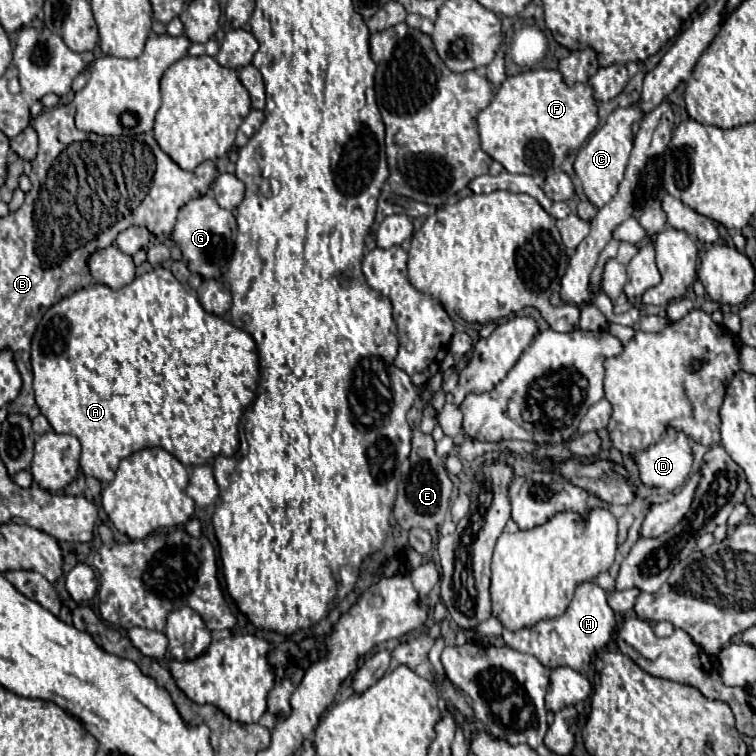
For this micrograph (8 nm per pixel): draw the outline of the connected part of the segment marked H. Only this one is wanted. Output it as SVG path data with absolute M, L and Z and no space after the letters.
M581 583L575 589L571 603L561 617L539 621L533 627L519 629L517 633L509 633L509 635L503 633L503 637L511 649L537 657L543 667L555 669L567 665L579 673L585 673L589 669L591 655L599 647L611 641L613 631L615 631L615 615L613 609L607 605L607 591L603 591L595 583Z

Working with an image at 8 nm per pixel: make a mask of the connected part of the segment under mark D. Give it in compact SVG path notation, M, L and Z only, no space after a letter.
M669 427L655 445L637 455L637 465L645 485L673 491L681 487L691 473L691 439L683 431Z

